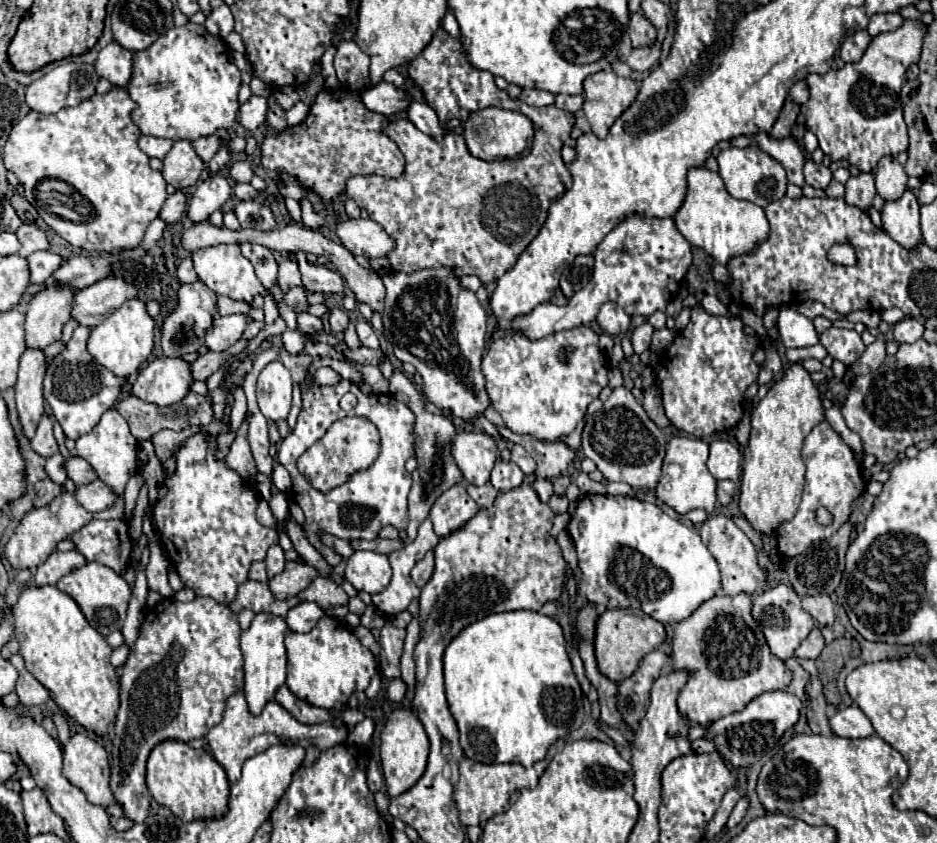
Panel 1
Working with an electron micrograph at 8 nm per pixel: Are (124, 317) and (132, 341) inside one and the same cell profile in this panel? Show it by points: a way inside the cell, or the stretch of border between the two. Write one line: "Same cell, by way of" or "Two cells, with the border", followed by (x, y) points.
Same cell, by way of (124, 330)

